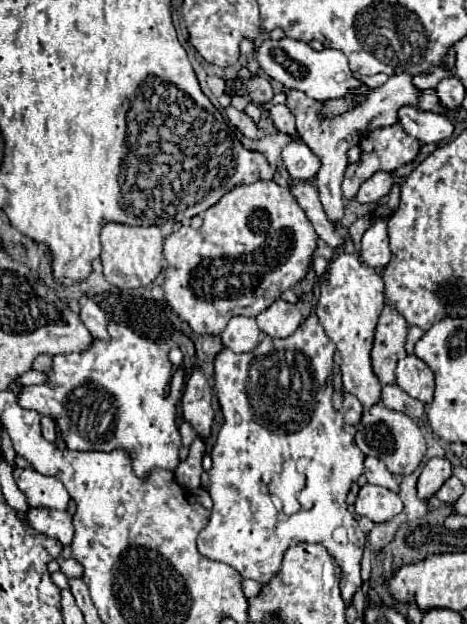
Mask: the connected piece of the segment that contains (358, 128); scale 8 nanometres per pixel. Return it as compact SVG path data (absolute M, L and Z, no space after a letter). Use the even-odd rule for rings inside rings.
M402 72L402 74L394 74L388 78L386 84L382 84L380 88L374 88L370 94L370 98L366 98L358 108L342 114L342 116L336 116L336 118L320 118L318 116L318 110L320 110L320 102L308 98L304 92L300 90L288 90L286 92L286 104L288 108L292 110L292 114L296 116L296 130L298 130L298 136L302 138L302 142L306 142L306 146L320 158L322 166L316 174L316 180L318 180L318 192L320 192L320 202L324 206L324 212L326 216L332 220L332 222L338 222L342 216L344 216L344 206L342 206L342 190L340 190L340 184L342 184L342 178L344 178L344 170L348 166L348 160L346 160L346 150L356 146L360 136L366 132L366 130L372 130L372 128L380 128L380 126L390 126L398 120L398 110L402 106L410 106L414 104L414 98L418 96L418 90L414 88L412 80L410 80L410 74L408 72Z

